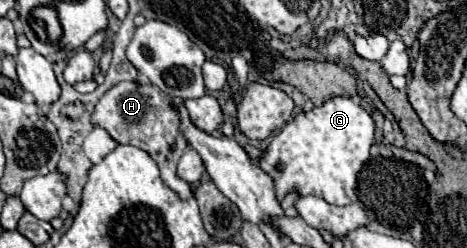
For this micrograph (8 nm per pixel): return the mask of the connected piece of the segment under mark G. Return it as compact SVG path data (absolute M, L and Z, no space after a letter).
M333 97L321 107L297 113L281 131L273 135L255 165L273 179L279 201L283 201L289 191L297 191L301 197L315 195L333 205L349 205L357 201L357 175L365 161L369 161L369 149L373 143L375 123L371 115L351 97Z

